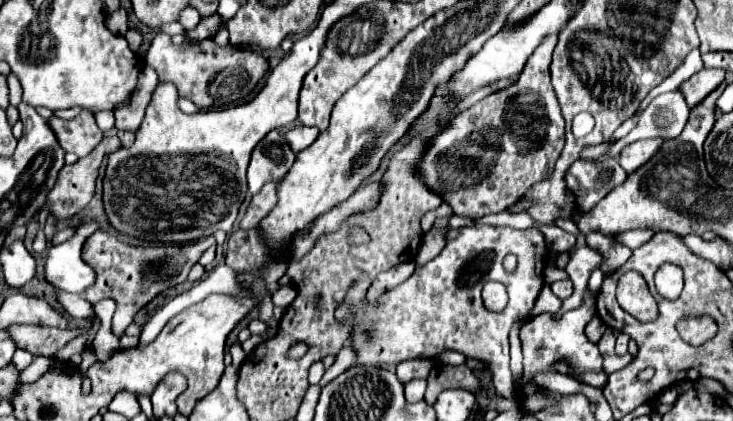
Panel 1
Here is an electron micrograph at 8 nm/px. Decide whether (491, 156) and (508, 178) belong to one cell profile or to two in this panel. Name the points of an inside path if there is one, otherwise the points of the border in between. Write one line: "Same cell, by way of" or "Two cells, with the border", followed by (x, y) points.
Same cell, by way of (493, 171)

